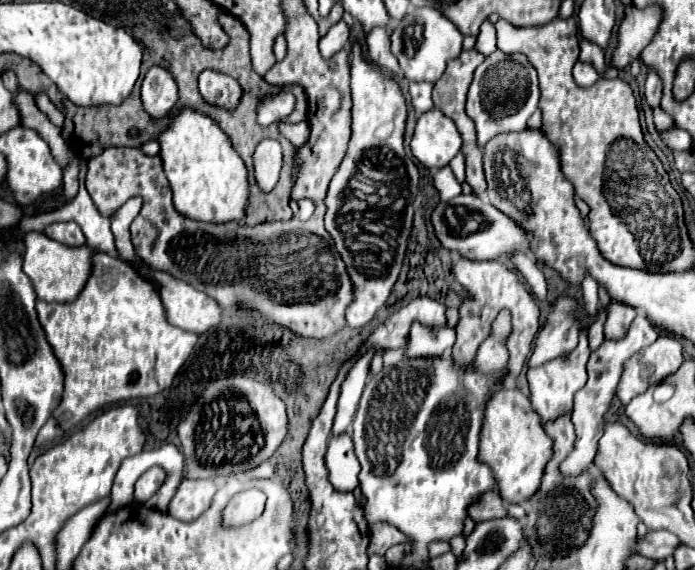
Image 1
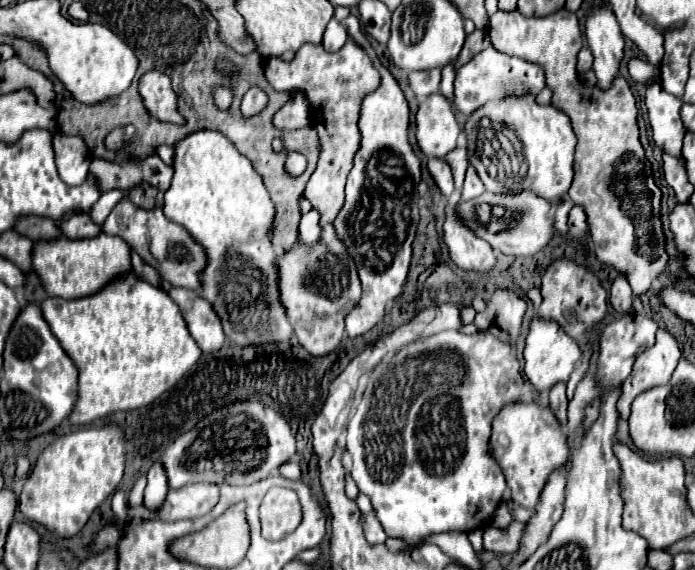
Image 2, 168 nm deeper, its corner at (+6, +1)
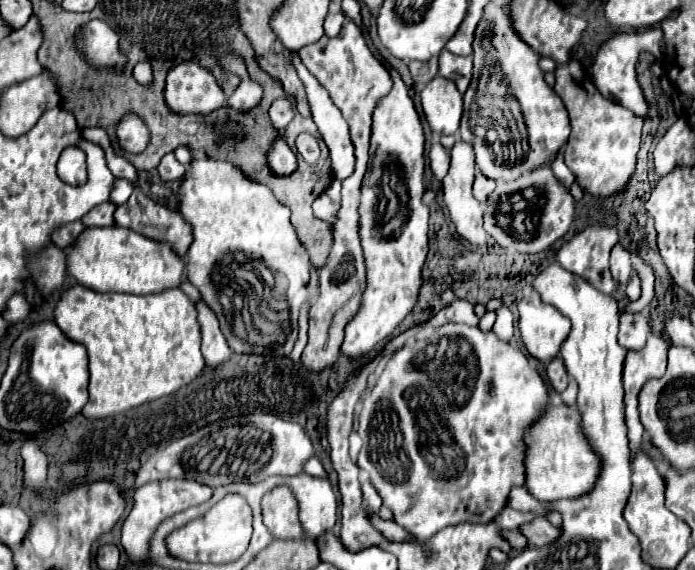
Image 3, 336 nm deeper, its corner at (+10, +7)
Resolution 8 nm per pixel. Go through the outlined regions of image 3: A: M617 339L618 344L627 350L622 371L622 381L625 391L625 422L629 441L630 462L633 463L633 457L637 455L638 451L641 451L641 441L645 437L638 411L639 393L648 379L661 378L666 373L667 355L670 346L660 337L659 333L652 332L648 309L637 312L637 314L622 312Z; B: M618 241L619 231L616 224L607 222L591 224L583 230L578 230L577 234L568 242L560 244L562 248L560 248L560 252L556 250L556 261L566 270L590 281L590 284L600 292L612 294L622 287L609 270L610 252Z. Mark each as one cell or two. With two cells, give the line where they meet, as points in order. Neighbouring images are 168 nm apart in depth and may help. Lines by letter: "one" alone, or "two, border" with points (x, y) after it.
A: two, border (652, 332), (647, 336), (642, 347), (627, 351)
B: one

